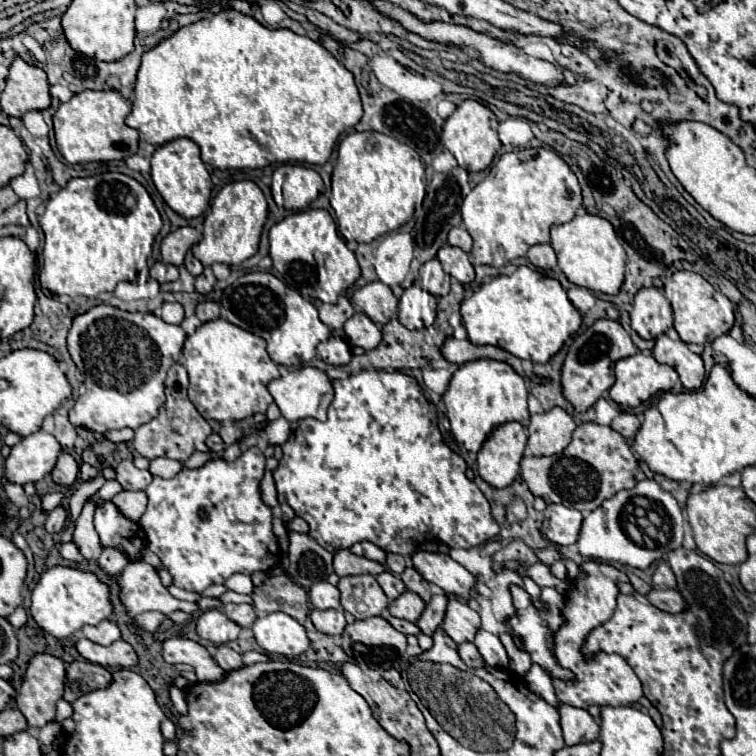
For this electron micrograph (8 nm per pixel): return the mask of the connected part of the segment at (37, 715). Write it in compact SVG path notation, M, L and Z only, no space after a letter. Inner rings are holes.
M36 654L30 662L28 662L28 670L24 674L22 680L22 688L16 696L16 704L20 708L20 712L26 716L28 724L32 728L42 728L48 722L54 720L56 716L56 702L62 698L64 694L64 678L66 678L66 664L64 660L52 656L52 654Z

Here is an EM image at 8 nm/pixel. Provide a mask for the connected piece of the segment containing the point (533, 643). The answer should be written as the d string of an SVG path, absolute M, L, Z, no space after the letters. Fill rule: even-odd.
M510 586L510 592L512 592L512 598L514 598L514 606L516 606L516 614L506 622L508 630L514 634L516 638L516 644L526 648L532 656L532 662L538 662L540 666L544 666L554 678L562 678L566 682L572 682L574 674L560 668L556 664L556 658L554 658L554 652L552 652L552 636L554 632L558 630L558 626L562 624L564 616L562 616L562 608L564 608L564 596L556 590L556 588L545 587L542 588L542 602L546 604L546 612L538 612L532 602L530 602L530 596L524 592L524 588L518 588L518 586Z

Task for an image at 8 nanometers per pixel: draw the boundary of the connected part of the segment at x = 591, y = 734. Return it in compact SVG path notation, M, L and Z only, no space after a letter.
M558 702L558 714L560 714L560 726L564 732L564 742L568 746L580 744L580 742L590 742L598 738L600 726L596 720L590 716L588 710L580 710L574 706L568 706L564 702Z

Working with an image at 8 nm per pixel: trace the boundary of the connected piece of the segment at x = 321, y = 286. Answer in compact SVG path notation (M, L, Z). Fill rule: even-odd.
M302 210L286 216L270 228L270 258L278 276L308 300L336 302L338 294L354 284L360 266L352 250L340 238L332 216L326 210Z

